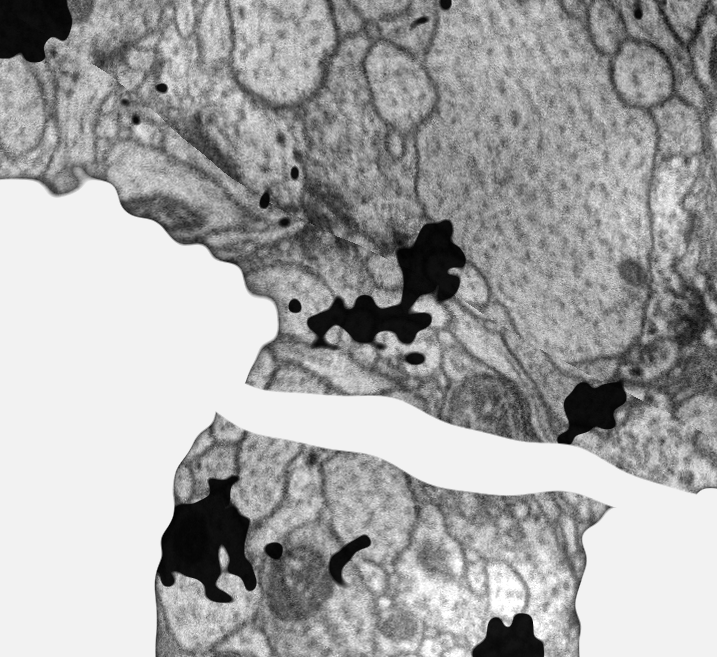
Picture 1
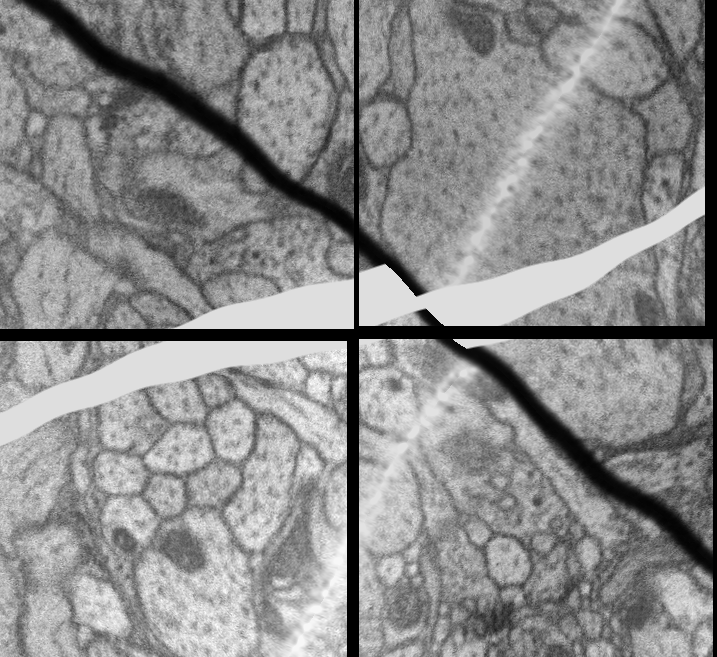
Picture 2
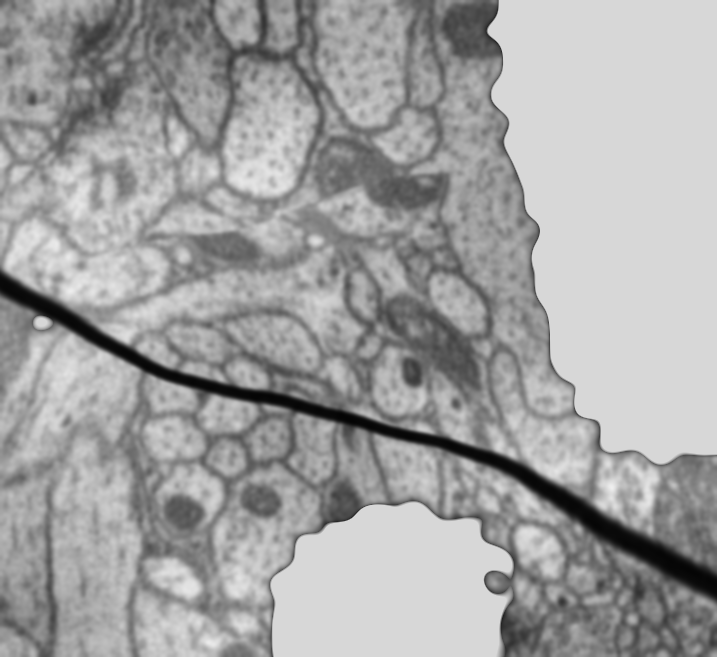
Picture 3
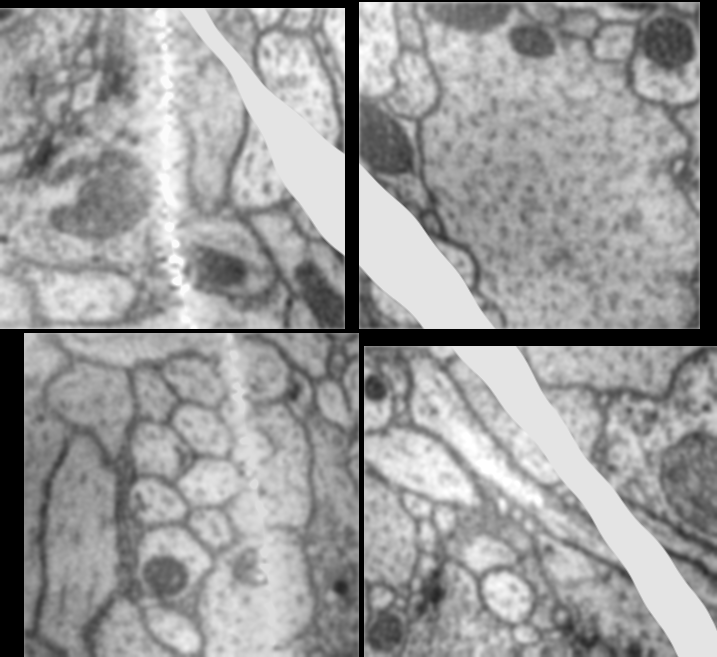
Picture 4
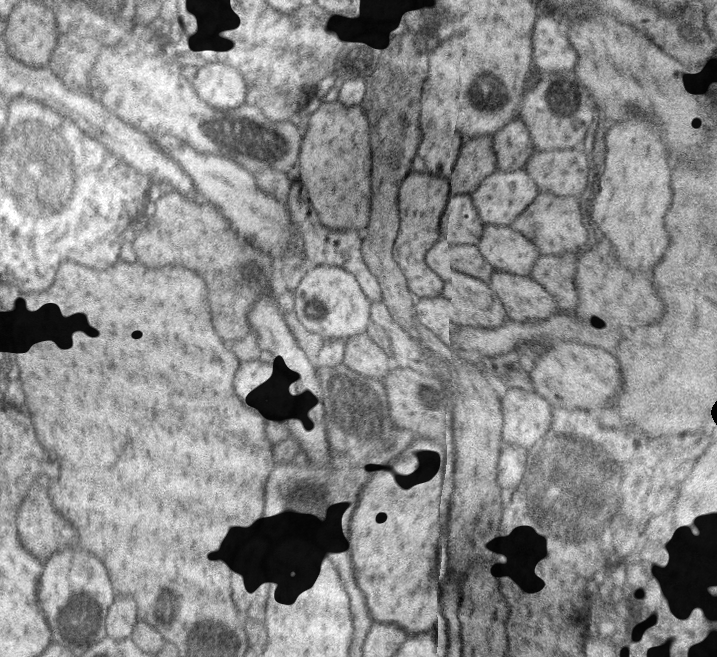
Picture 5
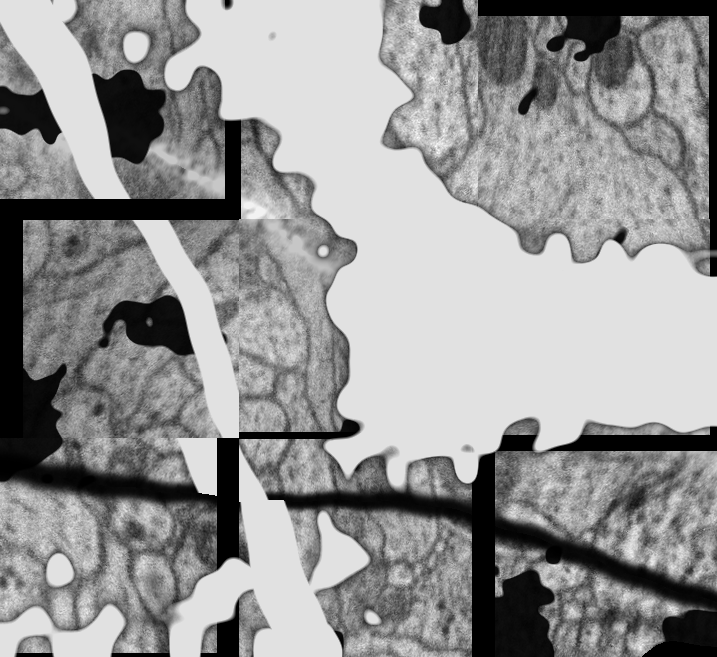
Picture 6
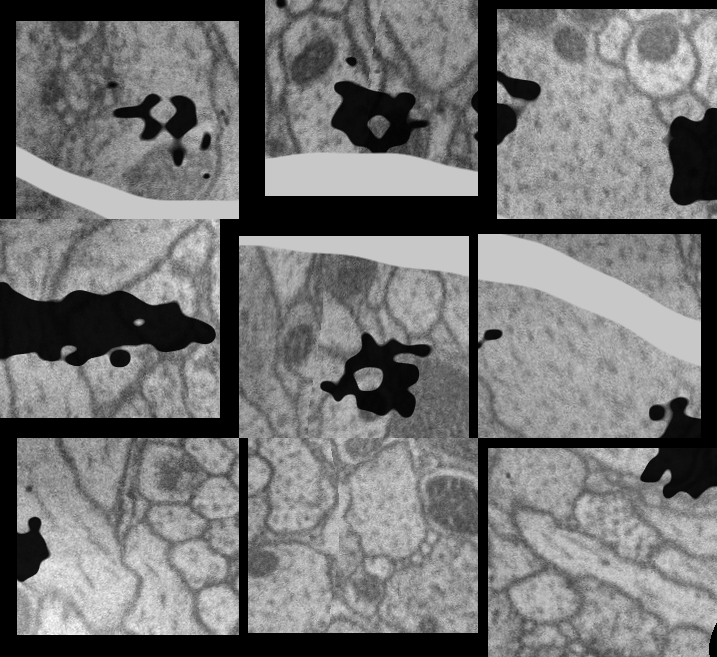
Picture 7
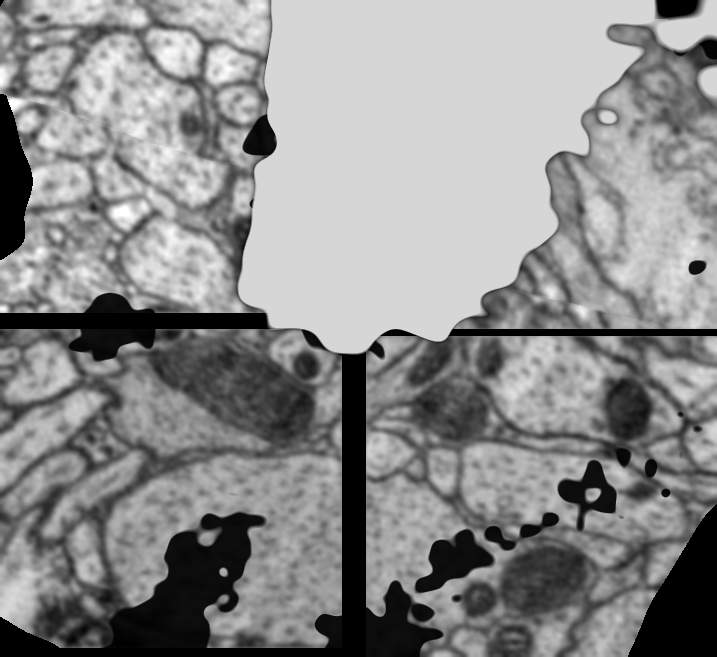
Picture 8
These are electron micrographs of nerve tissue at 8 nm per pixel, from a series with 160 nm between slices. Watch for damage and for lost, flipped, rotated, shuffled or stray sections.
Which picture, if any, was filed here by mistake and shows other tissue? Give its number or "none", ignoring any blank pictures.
none

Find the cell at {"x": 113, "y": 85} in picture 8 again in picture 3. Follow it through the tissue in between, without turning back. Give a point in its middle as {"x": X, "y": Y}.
{"x": 272, "y": 539}

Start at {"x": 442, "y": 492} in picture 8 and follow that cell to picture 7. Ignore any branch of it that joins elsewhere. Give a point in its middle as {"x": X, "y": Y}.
{"x": 444, "y": 123}

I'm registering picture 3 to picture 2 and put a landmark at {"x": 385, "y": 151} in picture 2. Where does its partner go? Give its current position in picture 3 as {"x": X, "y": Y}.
{"x": 398, "y": 161}

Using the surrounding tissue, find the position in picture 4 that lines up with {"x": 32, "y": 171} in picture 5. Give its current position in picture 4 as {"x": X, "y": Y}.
{"x": 716, "y": 487}

